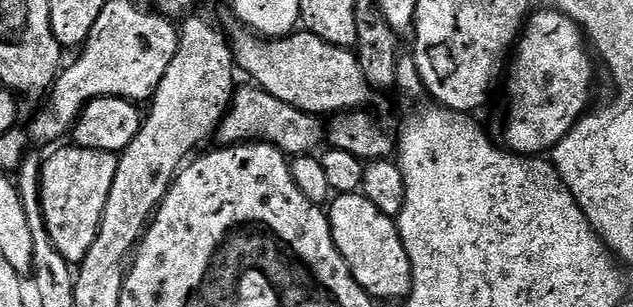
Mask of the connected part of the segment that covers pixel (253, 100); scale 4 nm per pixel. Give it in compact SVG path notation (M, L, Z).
M257 86L239 87L230 99L230 108L226 111L221 124L218 125L216 140L219 145L244 144L261 142L274 144L285 152L287 157L308 156L315 151L314 147L324 140L324 124L315 113L301 112L298 108L272 98L264 89Z

